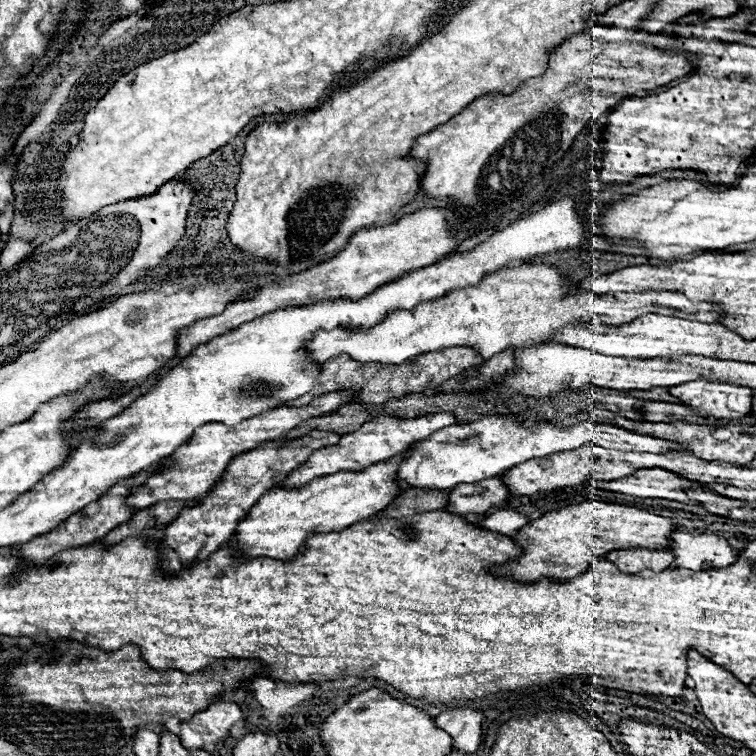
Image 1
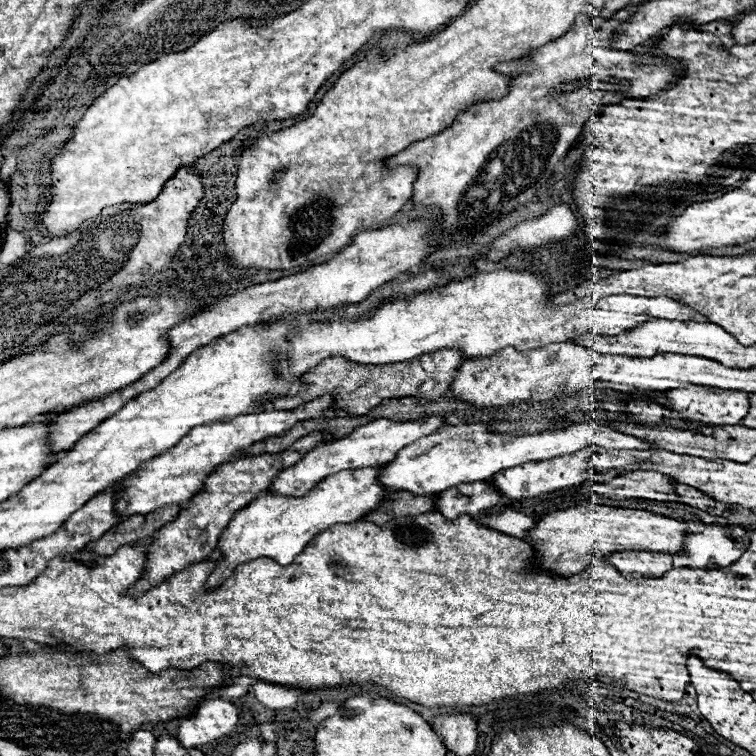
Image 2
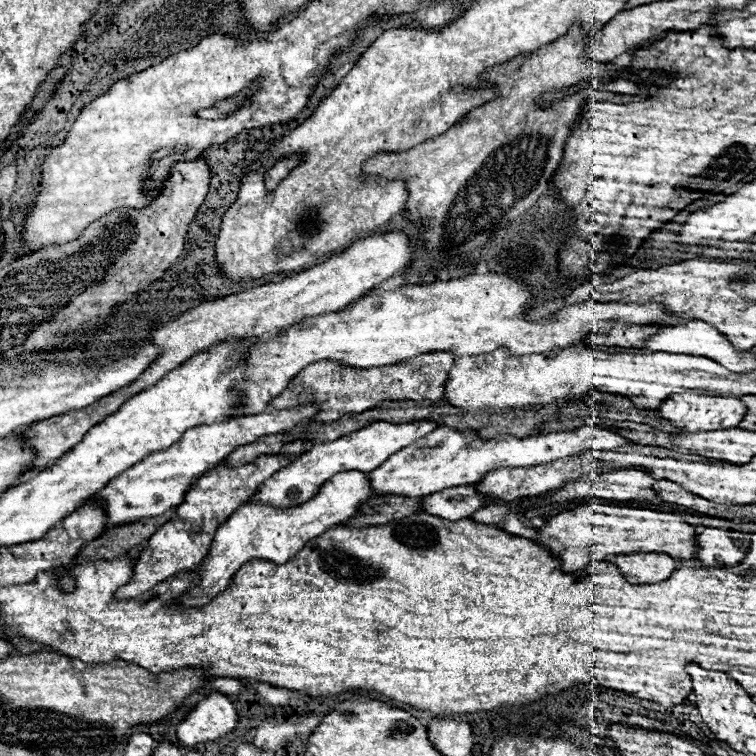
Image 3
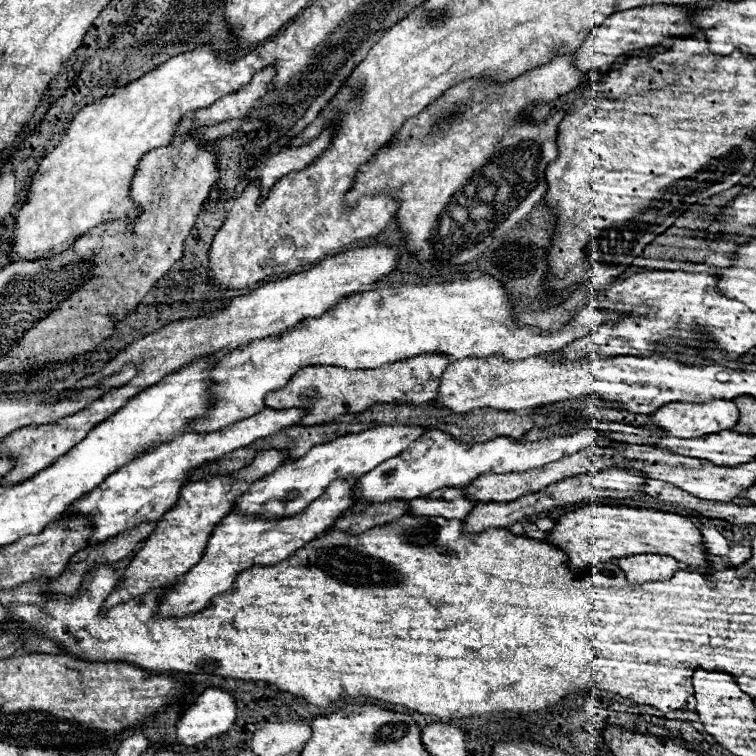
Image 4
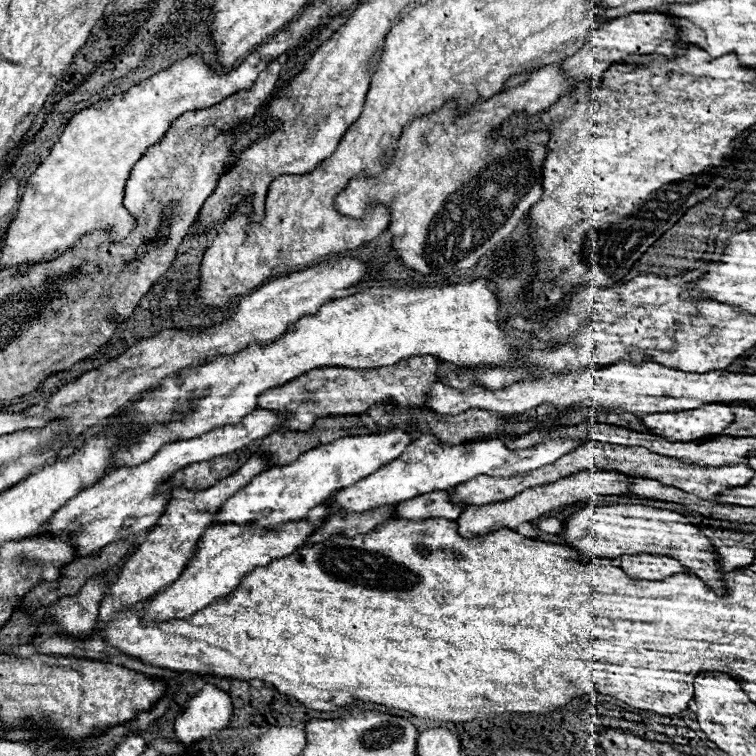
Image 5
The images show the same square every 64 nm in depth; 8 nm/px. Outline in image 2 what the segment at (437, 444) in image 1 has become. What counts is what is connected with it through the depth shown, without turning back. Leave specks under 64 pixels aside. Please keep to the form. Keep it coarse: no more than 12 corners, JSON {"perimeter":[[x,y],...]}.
{"perimeter":[[600,422],[492,434],[444,424],[378,472],[418,496],[504,468],[574,454],[654,448]]}

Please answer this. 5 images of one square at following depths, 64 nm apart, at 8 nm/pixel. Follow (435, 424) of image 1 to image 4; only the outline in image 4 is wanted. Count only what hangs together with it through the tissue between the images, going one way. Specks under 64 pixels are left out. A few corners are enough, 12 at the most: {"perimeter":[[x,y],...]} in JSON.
{"perimeter":[[376,426],[256,480],[234,512],[296,516],[334,480],[404,452],[420,426]]}

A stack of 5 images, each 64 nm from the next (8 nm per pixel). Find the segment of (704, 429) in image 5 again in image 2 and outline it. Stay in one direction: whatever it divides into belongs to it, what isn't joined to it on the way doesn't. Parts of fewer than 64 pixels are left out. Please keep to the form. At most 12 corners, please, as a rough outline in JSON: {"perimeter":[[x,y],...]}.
{"perimeter":[[704,386],[666,392],[664,408],[686,422],[740,424],[746,392]]}

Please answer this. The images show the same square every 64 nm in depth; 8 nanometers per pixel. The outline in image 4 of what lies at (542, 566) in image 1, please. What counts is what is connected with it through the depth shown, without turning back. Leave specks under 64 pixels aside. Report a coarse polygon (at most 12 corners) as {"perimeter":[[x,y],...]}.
{"perimeter":[[598,506],[548,532],[572,568],[674,556],[710,574],[700,530],[680,514]]}

